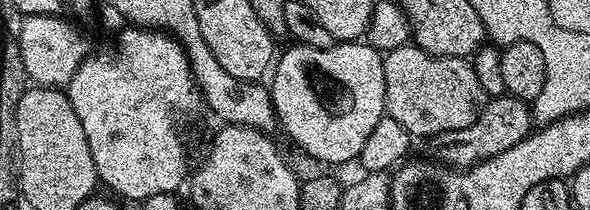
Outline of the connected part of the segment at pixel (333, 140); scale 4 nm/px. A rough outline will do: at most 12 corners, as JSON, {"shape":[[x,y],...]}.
{"shape":[[290,45],[281,128],[317,162],[360,159],[385,112],[383,54]]}

